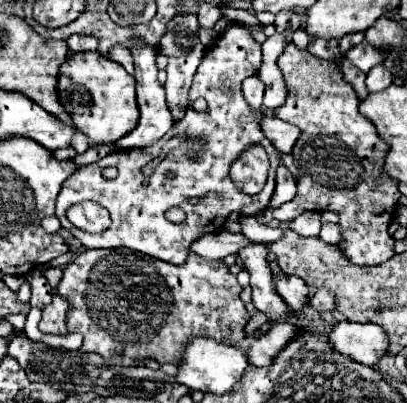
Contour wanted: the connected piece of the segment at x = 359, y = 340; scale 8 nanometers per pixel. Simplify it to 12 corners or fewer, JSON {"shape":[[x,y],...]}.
{"shape":[[336,323],[332,349],[374,367],[388,337],[374,323]]}

